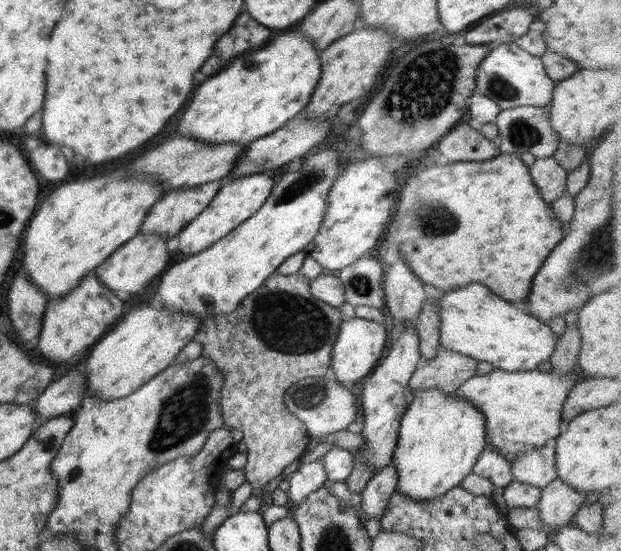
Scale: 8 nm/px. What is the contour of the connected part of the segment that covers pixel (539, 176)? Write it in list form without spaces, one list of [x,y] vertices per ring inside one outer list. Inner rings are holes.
[[[553,157],[536,159],[530,175],[542,198],[550,204],[560,199],[566,191],[568,172]]]

